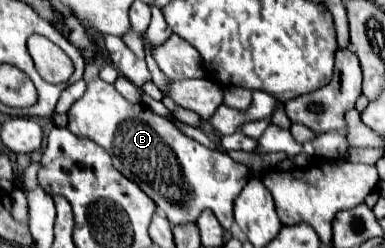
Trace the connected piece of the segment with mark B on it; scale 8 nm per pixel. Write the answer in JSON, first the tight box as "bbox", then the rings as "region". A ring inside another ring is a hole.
{"bbox":[67,52,249,230],"region":[[[103,52],[95,54],[91,62],[87,62],[85,82],[87,90],[83,98],[79,98],[69,110],[67,128],[77,134],[99,142],[111,156],[115,168],[131,178],[147,196],[151,196],[159,210],[169,218],[171,224],[187,224],[199,218],[199,214],[209,208],[221,222],[225,230],[233,226],[233,206],[235,198],[243,190],[249,178],[249,168],[245,164],[235,162],[227,152],[217,148],[207,148],[197,140],[185,136],[173,122],[155,112],[147,110],[143,104],[131,104],[125,100],[113,84],[107,84],[99,78],[99,70],[105,66]],[[169,184],[177,184],[179,188],[185,184],[187,198],[173,202],[165,196]]]}

